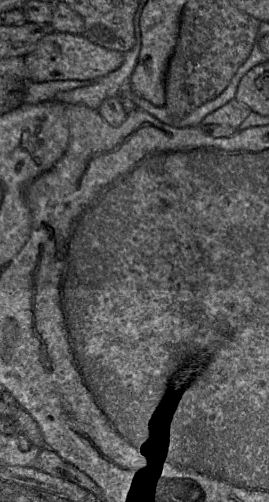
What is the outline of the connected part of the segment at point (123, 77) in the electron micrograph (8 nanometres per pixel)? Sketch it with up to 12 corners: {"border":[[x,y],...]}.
{"border":[[141,42],[124,53],[118,69],[88,86],[59,92],[62,104],[97,110],[131,89]]}

